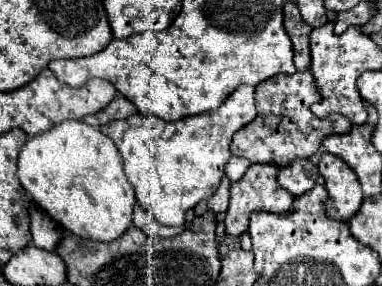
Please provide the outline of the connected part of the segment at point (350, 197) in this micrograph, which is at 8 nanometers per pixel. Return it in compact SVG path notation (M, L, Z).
M327 152L319 162L319 172L325 178L325 188L329 192L329 200L325 206L327 214L335 220L349 222L363 202L361 186L355 178L355 172L339 156L331 156Z

